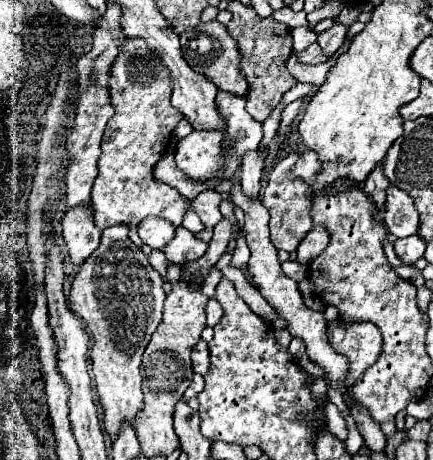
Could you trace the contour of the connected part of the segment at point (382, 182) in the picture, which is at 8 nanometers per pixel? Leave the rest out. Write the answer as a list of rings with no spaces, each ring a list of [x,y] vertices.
[[[381,164],[371,170],[371,174],[365,178],[363,186],[365,186],[367,194],[371,194],[371,196],[375,198],[375,204],[379,204],[379,206],[383,208],[383,204],[385,204],[385,194],[387,194],[387,188],[391,186],[391,182],[389,182],[387,176],[383,174],[383,166],[381,166]]]

